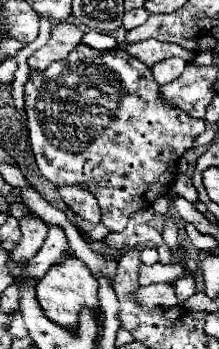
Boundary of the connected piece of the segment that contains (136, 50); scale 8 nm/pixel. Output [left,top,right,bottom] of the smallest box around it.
[118,39,194,67]

